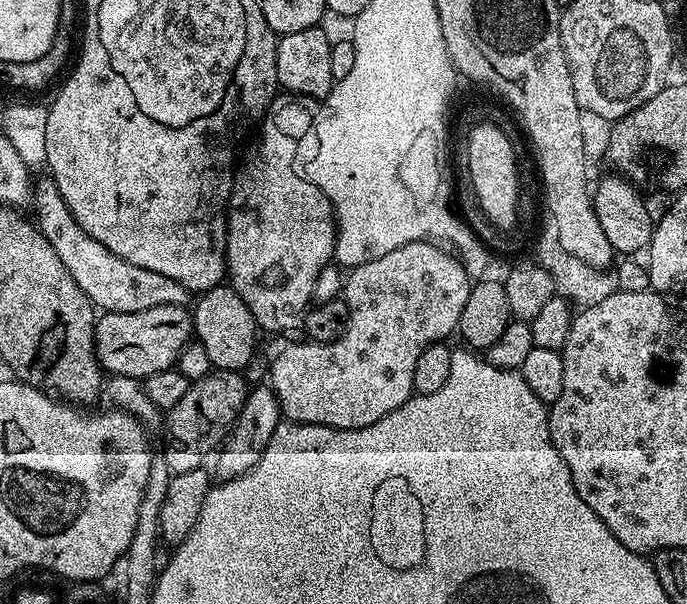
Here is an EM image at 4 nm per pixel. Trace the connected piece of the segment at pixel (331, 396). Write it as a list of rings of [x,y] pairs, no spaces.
[[[426,240],[410,242],[406,246],[398,246],[398,250],[390,250],[390,254],[380,256],[376,260],[369,260],[367,264],[359,264],[351,269],[343,281],[342,299],[348,307],[348,325],[342,334],[333,344],[288,344],[272,360],[272,380],[270,387],[276,395],[276,400],[280,404],[280,410],[285,421],[294,424],[317,424],[318,426],[330,426],[331,428],[361,428],[370,426],[378,422],[378,418],[386,418],[390,410],[398,410],[398,406],[405,404],[414,393],[414,366],[418,363],[418,357],[422,355],[422,350],[431,344],[439,344],[447,341],[448,335],[455,333],[460,326],[462,318],[462,306],[466,306],[466,298],[470,298],[470,290],[473,281],[464,269],[463,264],[447,247],[433,244]]]

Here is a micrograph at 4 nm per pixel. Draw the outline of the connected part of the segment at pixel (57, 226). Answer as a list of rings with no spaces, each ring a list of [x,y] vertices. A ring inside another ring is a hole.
[[[51,178],[36,180],[34,184],[34,223],[40,233],[54,246],[54,254],[62,258],[62,266],[70,270],[70,278],[78,282],[82,294],[90,298],[90,302],[101,313],[137,312],[150,310],[150,306],[187,305],[190,299],[188,289],[182,287],[174,278],[165,278],[155,270],[142,270],[142,266],[134,266],[134,262],[126,262],[126,258],[118,258],[118,254],[110,254],[102,242],[90,238],[82,226],[70,214],[58,186]]]

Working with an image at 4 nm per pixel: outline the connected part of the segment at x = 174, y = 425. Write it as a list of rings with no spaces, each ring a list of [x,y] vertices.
[[[215,369],[189,385],[185,397],[166,418],[173,439],[162,460],[169,473],[176,475],[201,468],[204,460],[217,451],[234,426],[246,400],[248,385],[244,378],[238,372]]]

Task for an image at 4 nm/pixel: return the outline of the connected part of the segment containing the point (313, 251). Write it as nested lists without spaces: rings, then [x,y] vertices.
[[[284,98],[279,102],[273,103],[270,111],[263,117],[262,123],[259,125],[258,133],[260,137],[256,140],[256,149],[248,156],[248,161],[244,165],[239,165],[238,171],[235,173],[232,181],[232,192],[228,196],[228,209],[226,212],[228,218],[228,263],[226,265],[226,276],[230,281],[230,286],[238,294],[238,298],[242,298],[242,302],[246,302],[246,306],[250,310],[250,314],[256,320],[257,329],[268,332],[280,332],[283,328],[288,328],[292,323],[299,321],[303,317],[306,309],[313,303],[312,291],[314,284],[318,279],[318,274],[323,267],[330,264],[336,250],[336,213],[332,211],[332,203],[326,198],[326,194],[322,194],[322,190],[318,186],[314,186],[307,175],[298,173],[292,169],[292,136],[288,132],[283,132],[280,128],[304,128],[313,123],[314,116],[310,111],[307,112],[303,108],[301,101],[296,98]]]

